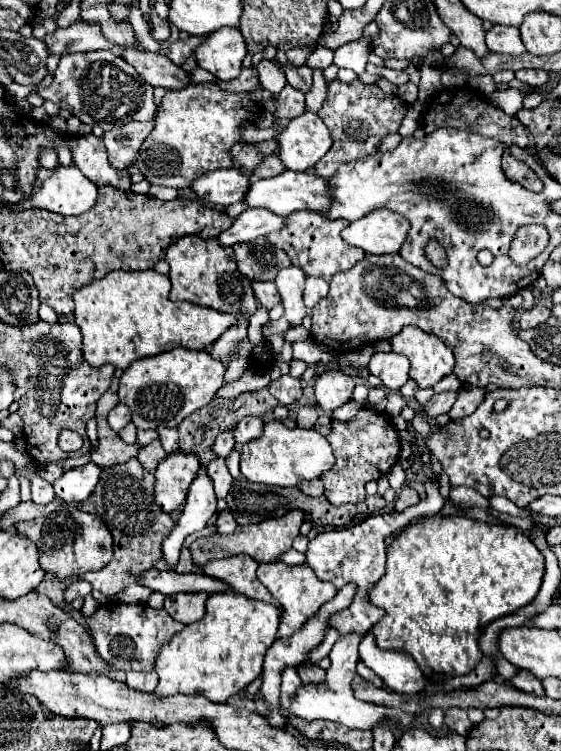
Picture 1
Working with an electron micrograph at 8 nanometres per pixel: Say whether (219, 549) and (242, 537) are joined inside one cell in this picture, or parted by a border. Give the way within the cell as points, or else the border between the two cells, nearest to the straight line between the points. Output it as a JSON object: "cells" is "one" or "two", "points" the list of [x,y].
{"cells":"one","points":[[229,544]]}

